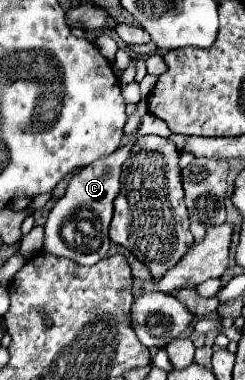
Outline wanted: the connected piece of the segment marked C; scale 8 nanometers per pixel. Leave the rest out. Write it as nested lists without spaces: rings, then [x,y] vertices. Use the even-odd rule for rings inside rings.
[[[146,113],[146,115],[142,117],[140,129],[138,129],[122,147],[118,147],[112,155],[108,155],[108,157],[104,157],[104,159],[96,159],[94,163],[90,163],[88,167],[84,167],[80,173],[76,173],[76,175],[70,179],[68,189],[66,189],[66,195],[56,201],[56,205],[52,207],[52,211],[50,211],[50,215],[48,215],[48,221],[46,221],[46,227],[44,227],[44,229],[46,229],[44,251],[50,251],[50,253],[60,255],[60,257],[68,257],[68,259],[72,259],[72,261],[76,261],[76,263],[80,263],[80,265],[94,265],[94,263],[98,263],[102,257],[106,257],[106,251],[108,251],[108,245],[110,245],[108,225],[110,225],[110,219],[112,219],[112,201],[116,199],[116,195],[118,195],[118,191],[120,191],[120,167],[122,167],[122,163],[126,161],[126,157],[130,155],[130,149],[134,147],[134,143],[138,141],[138,137],[150,135],[150,133],[160,135],[160,137],[170,137],[170,135],[172,135],[172,131],[168,129],[168,125],[166,125],[162,119],[156,119],[152,113]],[[76,209],[90,209],[90,211],[98,213],[98,217],[100,217],[100,223],[102,223],[102,247],[96,249],[96,251],[92,251],[92,253],[82,253],[82,251],[72,249],[72,247],[62,239],[62,235],[60,235],[62,225],[72,217],[72,213],[74,213]]]

